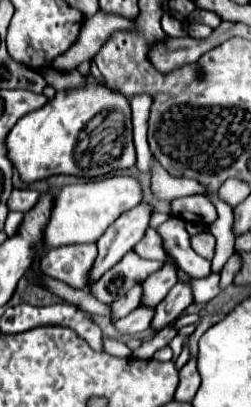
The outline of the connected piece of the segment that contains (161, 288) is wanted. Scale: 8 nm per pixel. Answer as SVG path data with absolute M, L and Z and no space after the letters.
M165 263L163 269L153 273L143 283L143 303L141 305L159 305L169 289L179 281L177 277L177 265Z

